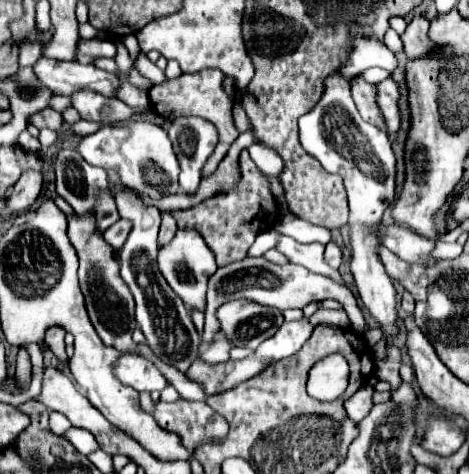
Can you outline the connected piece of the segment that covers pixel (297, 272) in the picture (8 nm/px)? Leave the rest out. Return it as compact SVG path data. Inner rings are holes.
M243 258L239 262L231 262L227 266L221 266L211 278L209 278L209 286L207 286L207 306L205 306L205 314L209 318L215 316L215 310L229 302L229 300L251 300L251 302L261 302L261 306L273 306L277 310L287 310L287 308L305 308L311 302L319 302L319 300L327 300L333 298L337 300L343 310L347 312L351 326L355 330L363 330L365 318L357 306L355 296L351 294L349 288L339 286L337 282L333 282L331 278L325 278L321 274L313 274L303 266L297 264L287 264L287 266L277 266L267 262L265 258Z

